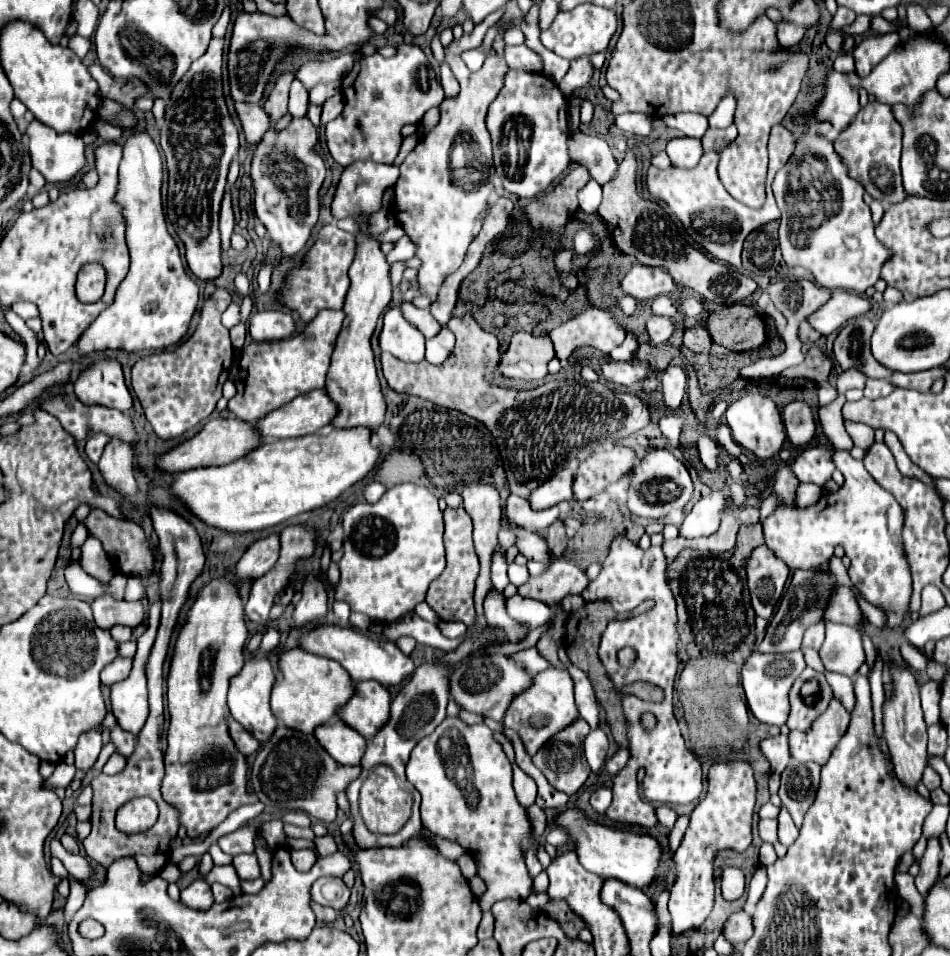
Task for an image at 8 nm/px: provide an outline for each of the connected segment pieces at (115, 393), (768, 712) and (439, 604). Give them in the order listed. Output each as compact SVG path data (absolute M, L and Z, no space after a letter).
M96 361L74 381L76 397L86 405L104 405L118 411L132 407L132 395L116 361Z
M802 649L792 651L792 653L772 653L772 655L754 651L748 657L748 661L742 667L742 687L748 699L748 707L758 721L768 723L768 725L778 725L778 727L786 723L788 713L790 713L788 693L804 669L806 669L806 661L804 661Z
M446 507L444 509L444 523L446 523L446 533L444 533L444 545L446 545L446 569L438 579L432 581L426 603L438 613L442 621L462 621L466 625L472 625L476 619L474 613L474 581L478 577L478 557L472 545L472 519L464 511L464 507Z

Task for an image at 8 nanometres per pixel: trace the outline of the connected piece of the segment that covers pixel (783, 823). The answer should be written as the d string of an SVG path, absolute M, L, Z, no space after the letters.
M784 807L780 809L778 823L780 823L780 827L778 827L778 839L780 839L780 843L784 847L790 847L796 841L796 837L798 837L798 829L796 829L792 817L788 817L788 811Z

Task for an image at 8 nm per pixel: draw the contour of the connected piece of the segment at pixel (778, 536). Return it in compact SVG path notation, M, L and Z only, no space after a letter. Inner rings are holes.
M836 450L834 461L836 468L844 475L844 483L836 491L836 496L826 493L818 503L802 511L794 509L792 505L780 507L774 515L764 519L764 539L790 569L818 567L834 553L836 545L842 545L852 561L852 585L868 603L880 607L886 613L888 629L902 631L912 595L910 565L902 543L904 511L894 495L874 481L861 460L852 459L847 450ZM894 601L902 603L902 609L890 609L894 607Z

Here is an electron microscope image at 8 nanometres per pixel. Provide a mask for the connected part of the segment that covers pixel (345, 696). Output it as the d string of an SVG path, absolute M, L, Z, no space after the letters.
M290 649L282 653L278 667L282 671L282 679L276 681L272 691L272 713L280 723L292 729L300 729L302 733L312 733L318 725L336 719L340 709L356 693L356 683L340 663L312 655L304 649Z

